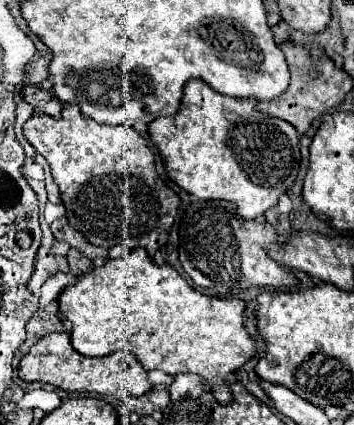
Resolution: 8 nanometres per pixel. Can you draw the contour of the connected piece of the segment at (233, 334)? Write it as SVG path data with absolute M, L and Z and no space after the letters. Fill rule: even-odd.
M143 248L129 250L125 256L107 260L103 266L83 274L75 284L67 286L59 294L57 304L61 320L71 322L71 344L79 354L101 358L109 356L111 352L125 350L133 354L145 370L161 370L171 376L181 372L199 374L211 386L211 392L219 404L229 404L233 400L231 390L225 384L225 376L241 368L255 354L255 342L243 328L243 300L224 300L197 292L179 276L173 266L157 266Z

